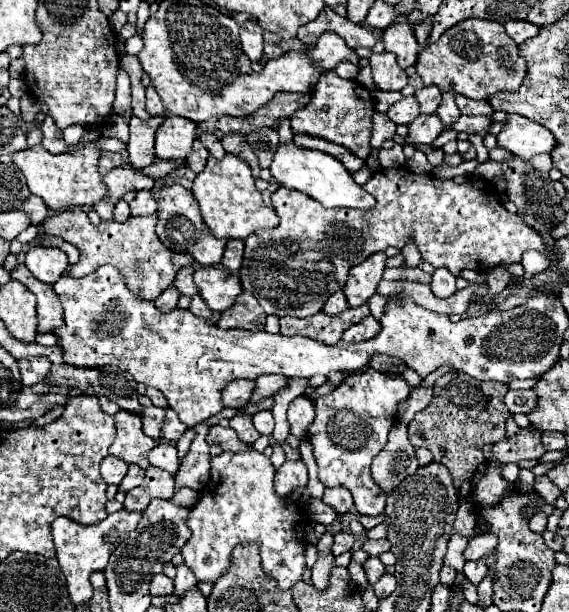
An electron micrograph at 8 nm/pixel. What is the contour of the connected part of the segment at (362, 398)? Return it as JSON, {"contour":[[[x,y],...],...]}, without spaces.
{"contour":[[[374,368],[366,372],[350,374],[332,394],[318,396],[312,386],[306,386],[304,396],[312,400],[316,418],[306,432],[306,440],[314,448],[318,462],[318,478],[324,486],[344,486],[354,498],[358,514],[378,516],[384,512],[386,496],[372,482],[370,464],[374,456],[384,448],[388,432],[396,422],[396,410],[402,400],[410,394],[410,386],[400,374],[386,374]]]}

